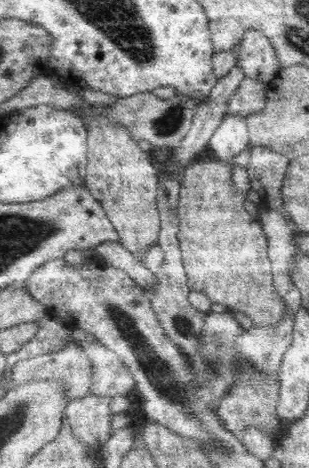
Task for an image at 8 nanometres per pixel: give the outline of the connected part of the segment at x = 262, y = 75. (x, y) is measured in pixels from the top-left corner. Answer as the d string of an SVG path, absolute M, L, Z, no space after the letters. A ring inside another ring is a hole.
M247 29L234 52L246 77L268 84L280 72L275 48L259 30Z

